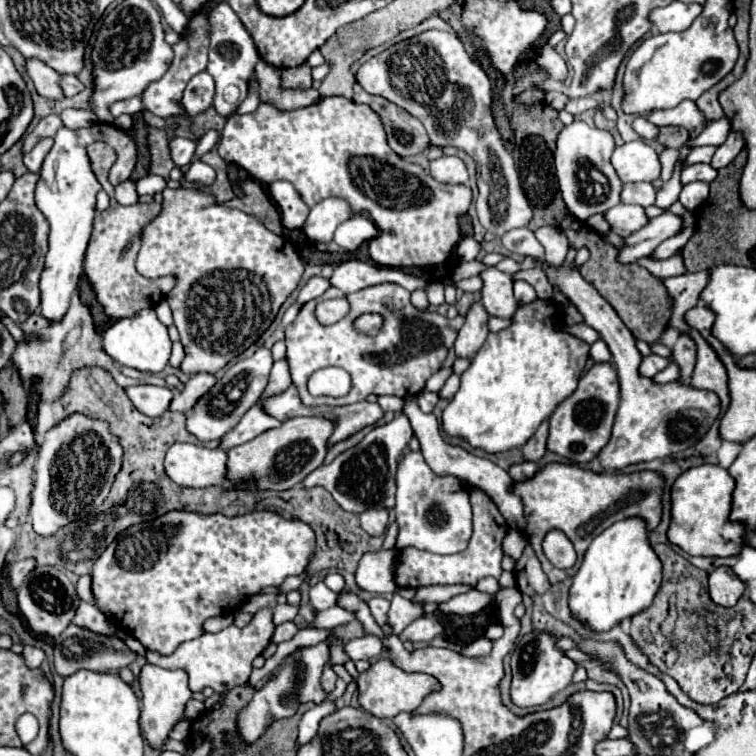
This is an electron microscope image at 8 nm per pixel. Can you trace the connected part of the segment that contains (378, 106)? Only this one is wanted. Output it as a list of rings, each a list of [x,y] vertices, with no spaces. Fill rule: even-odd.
[[[359,83],[353,85],[353,91],[355,91],[353,99],[357,103],[369,105],[381,117],[381,123],[387,133],[387,143],[399,157],[417,155],[429,147],[425,127],[405,109],[397,107],[395,103],[379,95],[369,95]]]

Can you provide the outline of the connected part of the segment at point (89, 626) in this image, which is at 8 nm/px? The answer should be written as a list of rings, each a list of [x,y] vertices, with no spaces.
[[[81,601],[81,605],[77,607],[77,613],[73,617],[73,623],[87,629],[87,631],[93,631],[93,633],[99,633],[99,635],[109,635],[109,637],[117,637],[117,631],[115,627],[107,621],[107,617],[93,605],[93,603],[85,603]]]

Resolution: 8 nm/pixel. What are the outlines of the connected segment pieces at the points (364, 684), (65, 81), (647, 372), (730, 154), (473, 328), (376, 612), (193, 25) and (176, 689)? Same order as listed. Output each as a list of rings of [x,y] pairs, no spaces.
[[[379,659],[367,671],[359,673],[359,677],[356,679],[351,677],[342,665],[333,664],[333,670],[345,682],[357,683],[361,709],[365,709],[369,715],[381,717],[381,719],[387,719],[387,717],[393,719],[397,713],[403,713],[403,711],[407,711],[407,713],[415,711],[421,705],[421,701],[433,689],[437,689],[437,681],[433,681],[433,677],[423,675],[423,673],[405,673],[399,667],[395,667],[389,659]]]
[[[61,75],[61,81],[59,81],[61,89],[63,89],[63,95],[65,97],[73,97],[75,93],[79,93],[83,89],[81,81],[75,77],[75,75]]]
[[[649,355],[649,357],[643,357],[641,359],[641,365],[639,365],[639,375],[641,377],[653,377],[655,373],[659,373],[661,369],[665,369],[669,365],[667,359],[659,357],[659,355]]]
[[[729,133],[727,141],[725,141],[721,147],[717,147],[717,151],[715,151],[715,155],[713,155],[713,161],[711,161],[711,167],[713,167],[713,169],[727,167],[727,165],[737,157],[737,153],[739,153],[741,149],[743,149],[741,137],[737,137],[737,133]]]
[[[481,301],[471,303],[465,323],[457,335],[455,341],[455,353],[457,357],[475,357],[475,353],[481,349],[489,335],[489,313],[481,305]]]
[[[373,597],[367,605],[369,605],[369,609],[371,609],[375,621],[379,623],[379,627],[385,631],[385,635],[391,635],[391,633],[389,633],[389,625],[387,625],[387,621],[385,621],[387,611],[389,611],[389,601],[387,601],[385,597]]]
[[[197,13],[189,19],[189,25],[185,29],[185,33],[181,35],[179,43],[173,45],[173,53],[175,53],[175,59],[171,63],[171,67],[167,69],[167,73],[157,79],[157,81],[151,81],[147,85],[147,89],[143,91],[143,105],[145,109],[149,109],[153,115],[157,117],[175,117],[175,115],[181,115],[181,93],[185,91],[185,85],[189,83],[189,79],[195,75],[195,73],[201,73],[205,71],[207,67],[207,47],[209,47],[209,21],[207,21],[207,15],[203,13]]]
[[[143,665],[137,681],[141,687],[141,717],[139,717],[141,735],[151,749],[161,749],[165,741],[169,739],[171,729],[179,721],[185,719],[185,705],[191,699],[191,689],[187,685],[187,673],[181,669],[169,671],[157,665]]]

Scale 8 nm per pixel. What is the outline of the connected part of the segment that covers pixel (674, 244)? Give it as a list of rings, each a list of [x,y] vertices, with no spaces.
[[[693,227],[691,229],[685,229],[683,233],[675,235],[675,237],[669,237],[667,241],[663,241],[651,255],[651,259],[669,259],[671,255],[675,255],[683,245],[685,241],[689,241],[689,237],[693,235]]]

